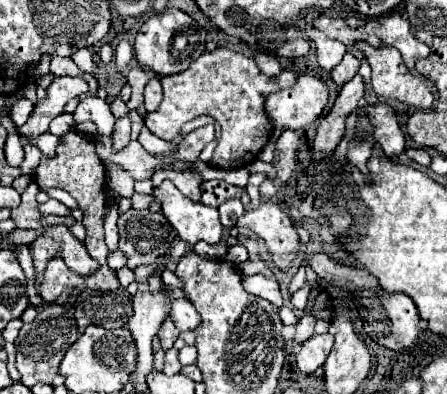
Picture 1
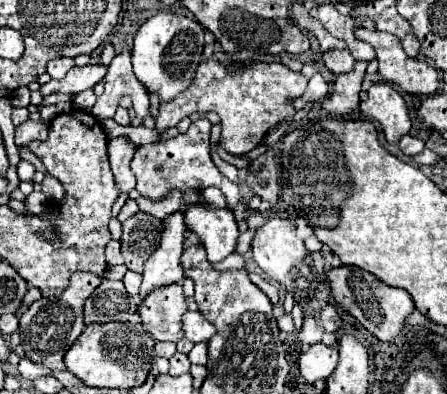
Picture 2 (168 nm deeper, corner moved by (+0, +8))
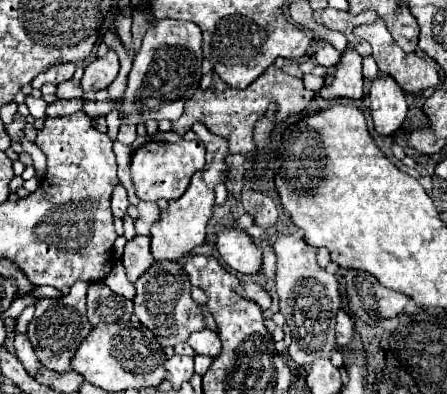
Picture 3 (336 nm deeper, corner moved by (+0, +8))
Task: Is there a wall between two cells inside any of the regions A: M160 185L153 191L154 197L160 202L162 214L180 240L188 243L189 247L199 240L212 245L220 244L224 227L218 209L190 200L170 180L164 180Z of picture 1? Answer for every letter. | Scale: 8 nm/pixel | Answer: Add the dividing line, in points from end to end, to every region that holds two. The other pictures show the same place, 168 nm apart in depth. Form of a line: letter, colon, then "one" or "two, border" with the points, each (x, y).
A: one

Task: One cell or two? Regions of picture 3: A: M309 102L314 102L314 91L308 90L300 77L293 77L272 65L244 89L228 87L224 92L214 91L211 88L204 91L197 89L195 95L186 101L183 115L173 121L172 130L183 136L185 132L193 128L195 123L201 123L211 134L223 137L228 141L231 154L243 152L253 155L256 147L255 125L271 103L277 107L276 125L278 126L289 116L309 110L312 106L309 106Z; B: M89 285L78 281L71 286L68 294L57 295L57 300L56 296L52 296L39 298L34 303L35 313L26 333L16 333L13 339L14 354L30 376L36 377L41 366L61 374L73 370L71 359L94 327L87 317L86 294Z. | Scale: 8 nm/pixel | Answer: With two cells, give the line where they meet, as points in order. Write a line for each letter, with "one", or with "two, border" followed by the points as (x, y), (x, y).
A: one
B: two, border (26, 332), (32, 351), (41, 365)

